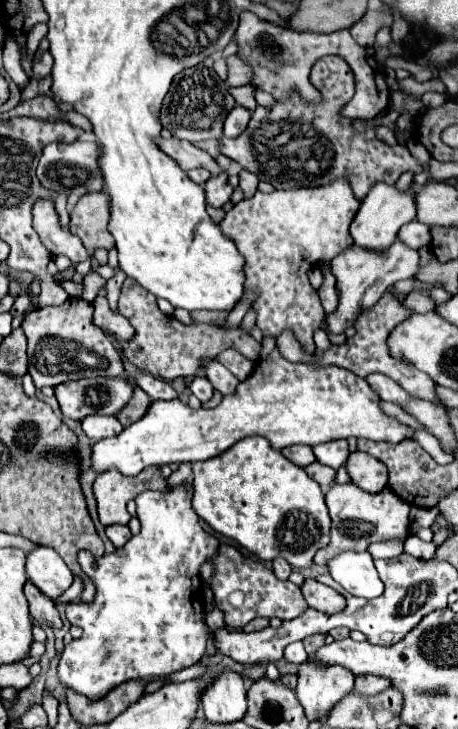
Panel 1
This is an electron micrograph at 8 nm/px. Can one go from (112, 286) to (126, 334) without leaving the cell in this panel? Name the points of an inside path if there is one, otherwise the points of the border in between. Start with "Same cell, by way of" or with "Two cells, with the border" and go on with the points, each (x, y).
Two cells, with the border (105, 295), (109, 307), (111, 308), (111, 311), (117, 311)

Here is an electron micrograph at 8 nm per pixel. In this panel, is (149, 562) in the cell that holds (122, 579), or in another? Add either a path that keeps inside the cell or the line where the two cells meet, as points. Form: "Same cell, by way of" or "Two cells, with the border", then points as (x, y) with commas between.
Same cell, by way of (135, 571)

